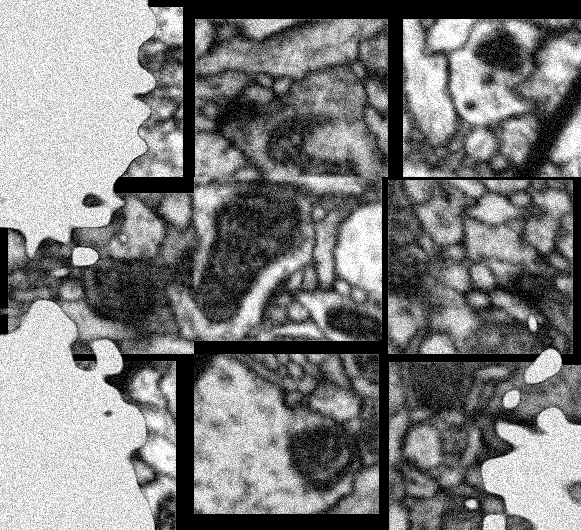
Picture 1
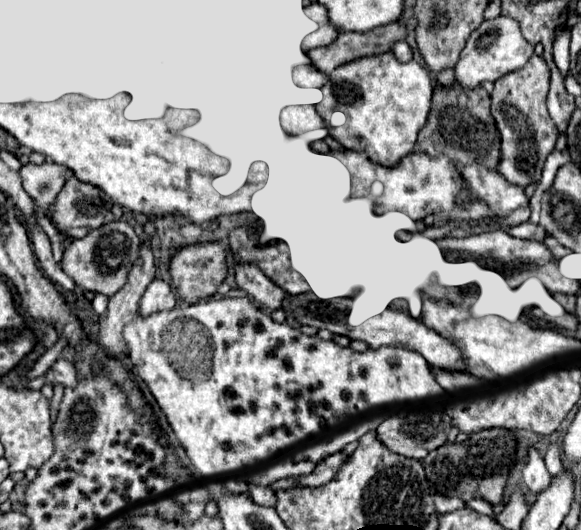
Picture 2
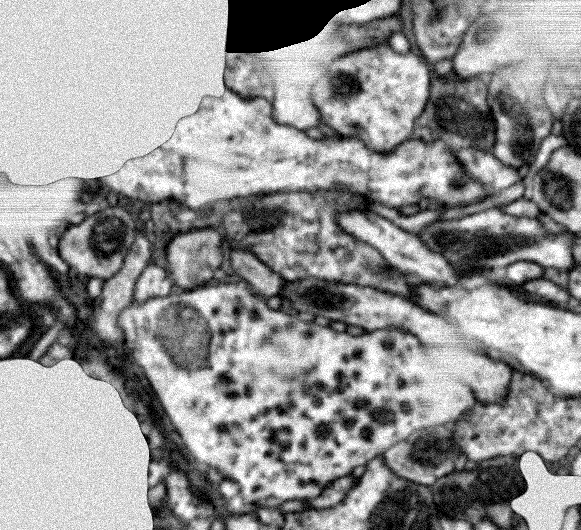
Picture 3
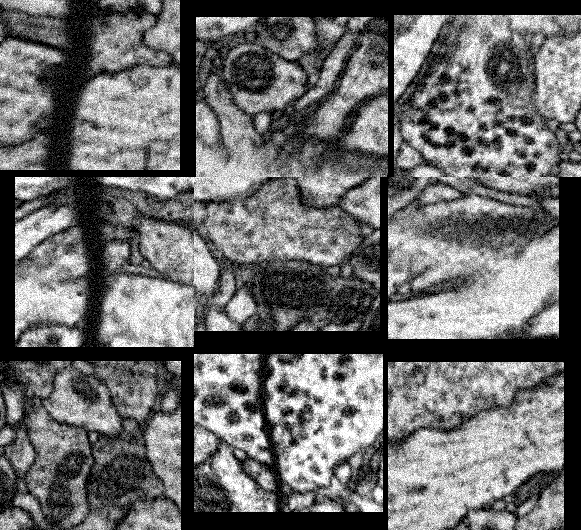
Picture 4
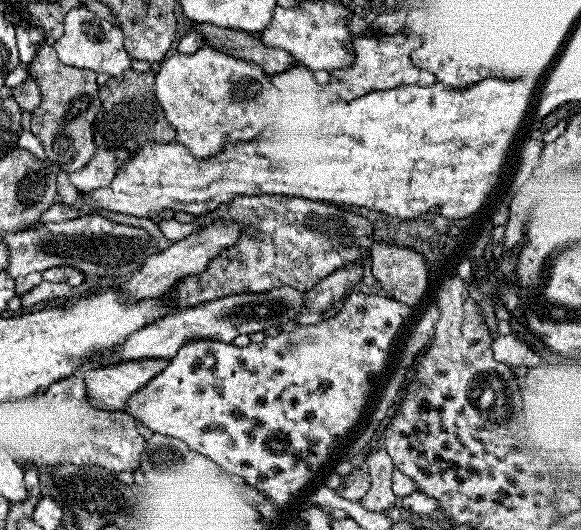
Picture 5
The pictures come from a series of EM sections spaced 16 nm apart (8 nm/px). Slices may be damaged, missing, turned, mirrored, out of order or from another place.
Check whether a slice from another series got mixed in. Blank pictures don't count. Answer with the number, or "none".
1

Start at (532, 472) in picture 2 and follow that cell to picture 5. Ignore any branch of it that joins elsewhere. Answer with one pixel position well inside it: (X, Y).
(47, 514)

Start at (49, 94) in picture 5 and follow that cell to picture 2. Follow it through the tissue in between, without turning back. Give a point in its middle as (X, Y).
(519, 102)

